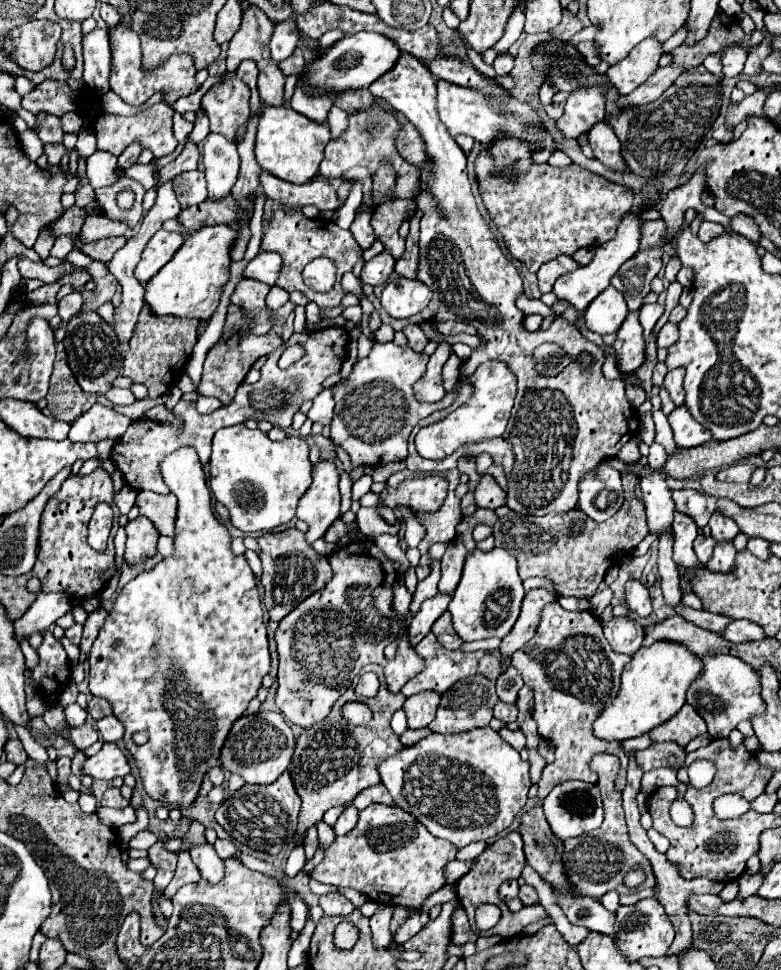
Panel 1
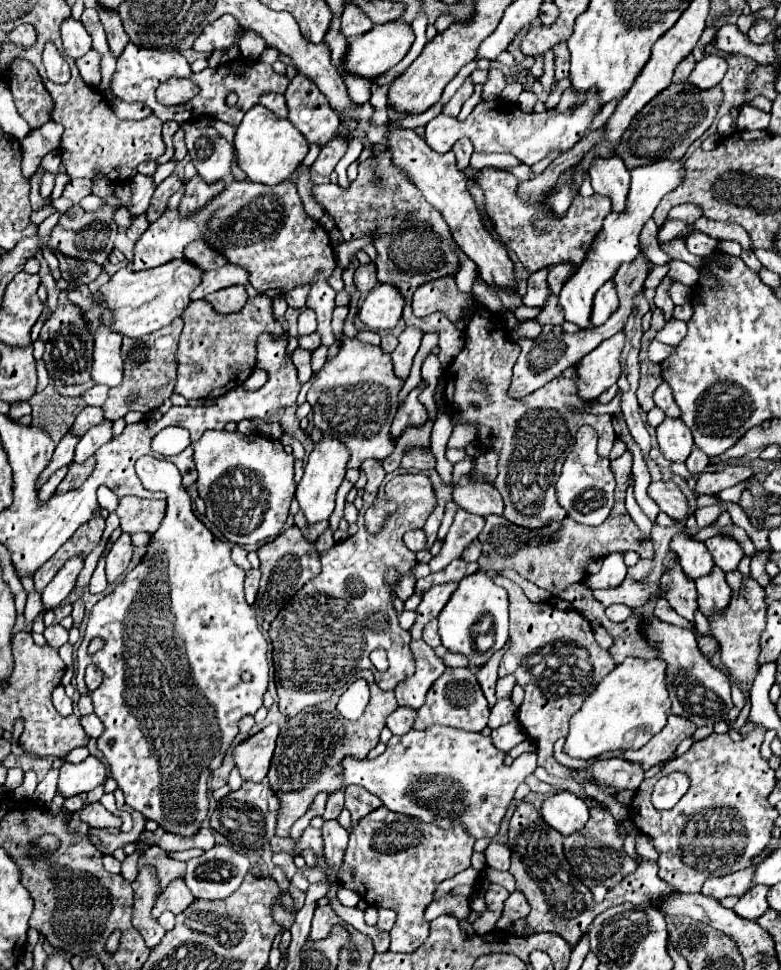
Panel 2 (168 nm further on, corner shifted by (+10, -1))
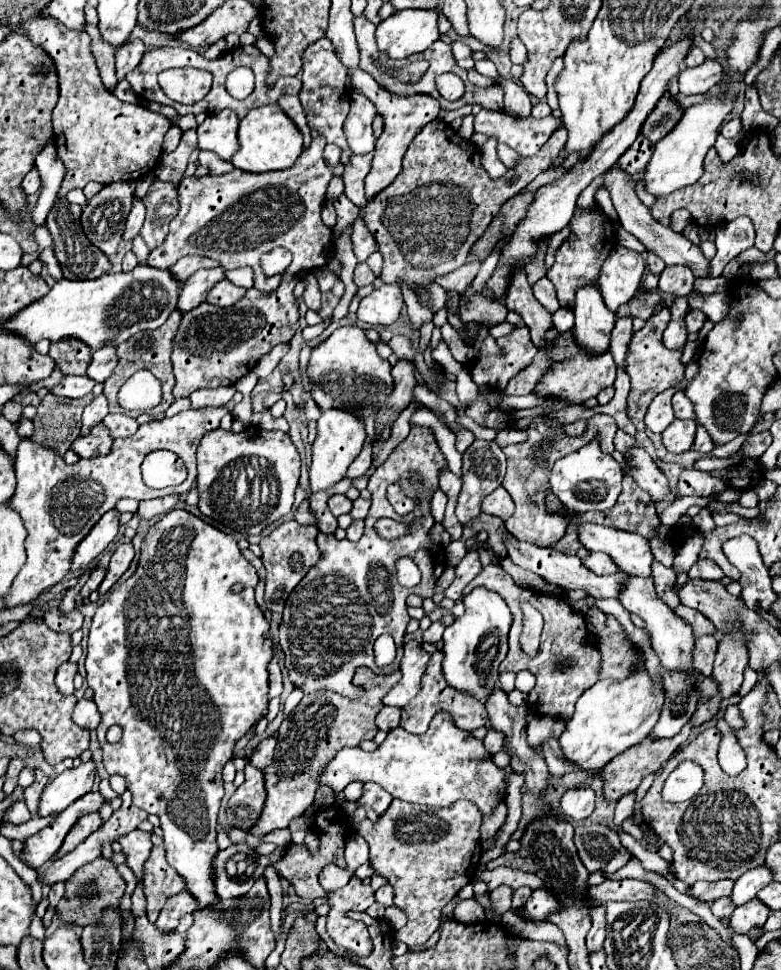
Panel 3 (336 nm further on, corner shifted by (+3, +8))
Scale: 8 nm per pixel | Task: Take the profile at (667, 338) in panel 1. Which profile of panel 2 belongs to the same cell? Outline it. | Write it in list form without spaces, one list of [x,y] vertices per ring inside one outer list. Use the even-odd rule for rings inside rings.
[[[674,318],[674,320],[666,322],[662,332],[658,332],[656,340],[662,344],[668,344],[668,346],[678,346],[684,336],[686,336],[686,322]]]

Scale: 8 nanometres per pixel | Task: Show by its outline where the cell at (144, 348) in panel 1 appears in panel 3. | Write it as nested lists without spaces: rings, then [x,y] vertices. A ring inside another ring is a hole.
[[[173,311],[169,315],[169,319],[161,327],[157,327],[153,331],[139,331],[129,341],[125,341],[125,343],[121,343],[117,347],[117,353],[121,355],[121,361],[117,363],[117,371],[113,371],[113,375],[109,375],[109,379],[105,379],[105,391],[103,391],[107,395],[107,399],[109,399],[109,413],[123,413],[121,405],[117,403],[117,391],[139,369],[149,369],[161,381],[161,385],[163,385],[163,401],[161,401],[161,405],[157,405],[155,409],[151,409],[147,413],[151,413],[151,415],[163,413],[175,401],[173,399],[173,393],[171,393],[173,391],[173,385],[175,385],[175,379],[173,379],[173,367],[171,367],[169,355],[171,355],[171,341],[173,341],[173,335],[175,335],[179,323],[181,323],[181,313],[179,311]]]

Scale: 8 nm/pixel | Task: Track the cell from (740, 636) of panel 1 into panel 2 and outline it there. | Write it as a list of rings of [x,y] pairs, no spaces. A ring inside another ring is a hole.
[[[712,634],[700,636],[700,638],[698,638],[698,646],[700,646],[700,650],[702,650],[708,658],[714,656],[716,650],[720,650],[720,644],[718,644],[718,640],[716,640]]]

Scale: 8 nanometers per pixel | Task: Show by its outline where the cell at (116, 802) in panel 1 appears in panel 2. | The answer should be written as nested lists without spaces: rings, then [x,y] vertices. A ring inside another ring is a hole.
[[[90,802],[82,808],[82,820],[88,822],[92,828],[110,828],[110,826],[122,826],[122,818],[108,812],[100,802]]]

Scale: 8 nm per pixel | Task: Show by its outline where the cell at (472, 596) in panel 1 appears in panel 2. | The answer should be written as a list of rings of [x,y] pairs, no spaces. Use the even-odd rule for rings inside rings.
[[[478,570],[470,576],[464,576],[458,582],[456,592],[450,596],[446,608],[438,616],[438,630],[442,644],[450,652],[460,652],[470,660],[470,668],[482,666],[496,650],[500,650],[508,640],[508,596],[506,590],[496,586],[494,580]],[[480,636],[488,638],[488,644],[480,644]]]

